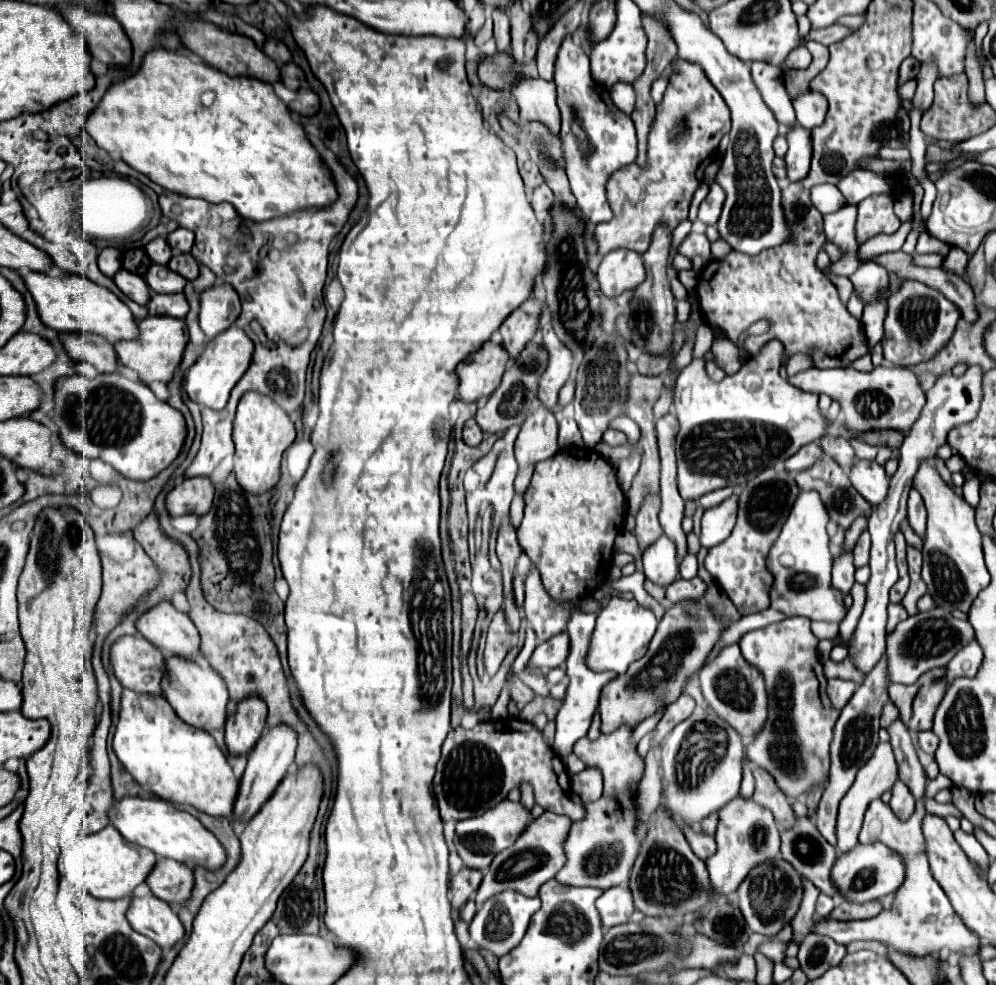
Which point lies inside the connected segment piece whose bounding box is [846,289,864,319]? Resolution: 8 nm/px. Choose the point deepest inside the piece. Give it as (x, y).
(855, 305)

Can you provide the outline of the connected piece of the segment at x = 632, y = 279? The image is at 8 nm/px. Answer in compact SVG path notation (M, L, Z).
M628 249L610 251L600 263L596 279L600 283L600 293L610 299L636 289L644 281L642 255Z

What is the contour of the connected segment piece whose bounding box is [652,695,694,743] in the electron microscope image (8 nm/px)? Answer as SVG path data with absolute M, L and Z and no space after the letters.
M682 695L676 703L672 703L668 707L668 711L662 715L662 719L658 721L656 729L654 729L654 743L662 743L662 739L674 729L676 723L684 721L686 717L690 717L694 711L694 699L690 695Z

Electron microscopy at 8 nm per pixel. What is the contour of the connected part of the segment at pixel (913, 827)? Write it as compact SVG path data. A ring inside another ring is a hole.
M876 799L868 805L864 815L864 825L860 831L860 843L882 841L890 849L898 851L906 861L906 871L908 871L906 879L902 887L896 891L896 901L892 909L882 911L878 917L866 921L822 919L814 927L816 935L828 935L840 945L848 945L852 941L880 941L902 953L912 953L918 957L926 953L938 953L944 947L950 949L952 953L962 953L966 949L978 951L980 939L972 931L968 931L968 927L960 921L948 897L942 893L942 887L936 883L936 879L930 873L926 849L924 849L922 819L924 819L924 807L920 803L916 803L916 813L904 823L896 819L892 809L886 803L882 803L882 799Z

